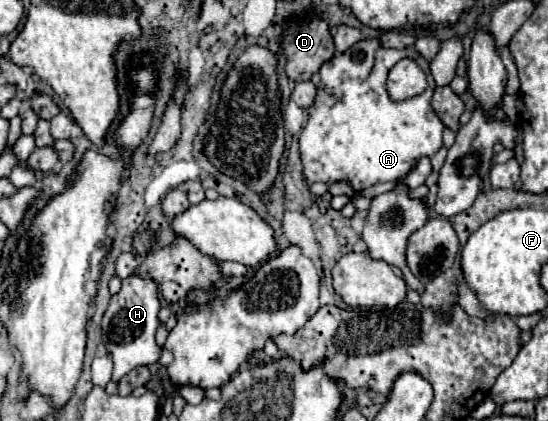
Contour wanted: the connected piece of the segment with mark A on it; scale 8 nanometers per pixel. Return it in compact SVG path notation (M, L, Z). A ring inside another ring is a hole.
M380 47L376 52L374 68L372 68L370 76L362 82L348 84L348 82L338 82L336 78L332 80L330 78L330 62L322 64L320 76L322 76L322 84L318 88L316 102L310 108L308 122L300 134L300 158L302 158L302 166L304 166L304 176L308 178L308 182L320 180L320 182L332 184L336 180L344 180L354 190L364 190L364 188L370 188L380 182L400 180L416 164L418 158L434 156L442 148L444 124L440 122L440 118L434 114L434 110L430 106L430 98L434 92L434 78L428 72L428 62L416 50L412 50L412 48L386 50L386 48ZM404 58L412 58L416 64L420 64L422 70L426 70L428 88L420 96L414 96L406 102L392 102L388 96L388 90L386 90L388 73L396 62L400 62Z

